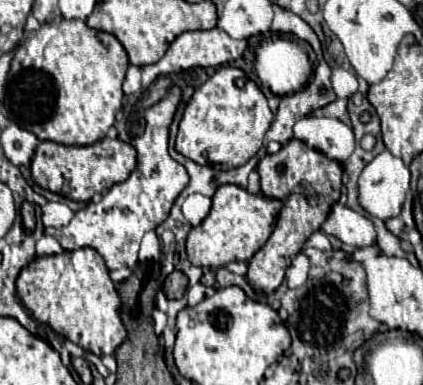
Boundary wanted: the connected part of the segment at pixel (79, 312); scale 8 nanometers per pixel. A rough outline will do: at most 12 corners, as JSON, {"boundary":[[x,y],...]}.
{"boundary":[[92,247],[36,257],[16,295],[98,357],[126,339]]}

